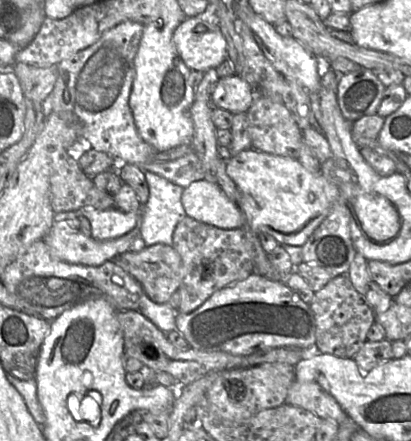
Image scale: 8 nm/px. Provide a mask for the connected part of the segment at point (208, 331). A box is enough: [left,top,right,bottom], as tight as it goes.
[176,273,316,356]

